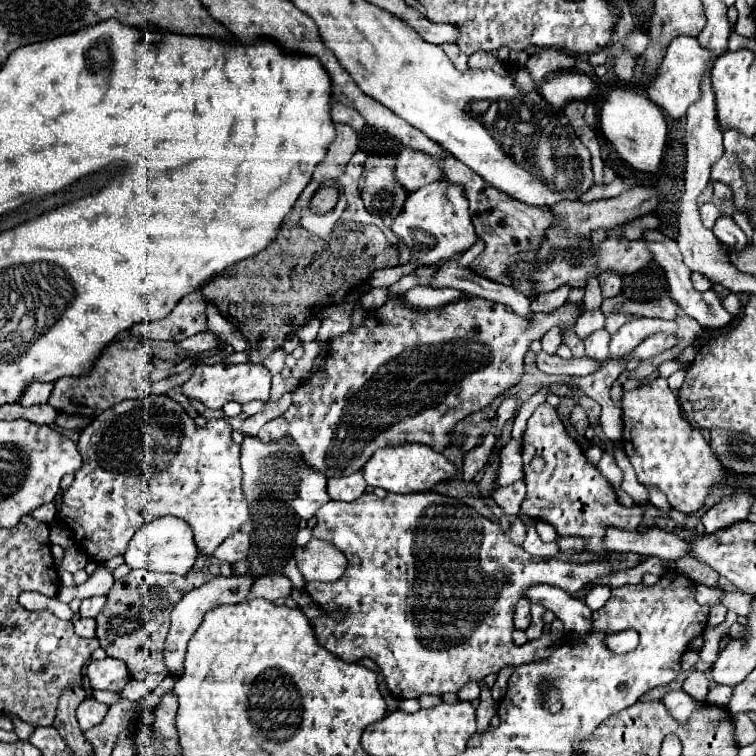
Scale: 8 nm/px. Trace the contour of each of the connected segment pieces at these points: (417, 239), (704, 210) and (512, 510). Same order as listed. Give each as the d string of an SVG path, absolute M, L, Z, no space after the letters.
M439 181L407 195L401 213L391 225L391 231L405 243L411 251L411 259L419 267L437 267L465 253L477 241L463 191L459 191L459 187L447 187L447 183Z
M705 203L703 207L701 207L701 219L703 219L703 225L707 227L707 229L711 229L713 227L713 223L719 219L719 209L713 205L713 203Z
M517 481L517 483L509 485L509 487L497 487L491 493L491 497L503 509L505 515L519 515L521 503L525 499L525 483Z

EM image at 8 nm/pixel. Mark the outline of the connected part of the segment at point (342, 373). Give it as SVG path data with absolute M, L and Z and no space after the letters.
M391 297L379 309L371 311L355 331L335 335L335 337L329 339L331 345L329 345L329 353L325 357L323 373L317 373L309 381L303 381L301 387L297 387L293 391L293 407L289 407L289 411L283 417L265 423L259 429L257 437L263 443L273 443L275 439L289 439L295 445L297 455L305 461L305 465L325 473L325 477L345 477L345 475L351 475L351 473L363 469L363 465L371 459L371 455L381 447L395 447L395 445L405 445L405 443L423 443L423 445L429 445L431 449L435 449L437 453L443 453L443 449L451 445L451 433L455 431L459 421L463 421L467 415L491 405L495 397L503 395L505 391L509 391L511 387L515 387L521 381L523 357L525 357L531 341L541 339L555 325L563 327L567 323L575 323L577 317L579 317L577 307L567 305L567 303L561 309L557 309L555 313L547 313L547 315L545 313L535 313L535 323L527 323L525 319L519 319L519 315L507 313L505 305L495 303L495 301L487 301L487 299L481 299L481 297L465 297L465 299L459 299L459 301L447 303L443 307L435 307L435 309L413 309L401 297Z

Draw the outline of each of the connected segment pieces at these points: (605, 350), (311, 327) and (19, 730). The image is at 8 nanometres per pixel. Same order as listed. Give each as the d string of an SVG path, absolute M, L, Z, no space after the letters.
M599 329L595 331L595 335L589 335L585 339L585 355L597 363L605 363L611 359L611 353L609 353L609 335Z
M311 317L309 321L306 321L306 323L298 329L296 334L301 342L313 341L318 334L320 325L321 322L319 319Z
M1 713L1 715L9 718L14 723L14 731L21 740L29 740L31 734L34 731L33 725L22 721L18 717L13 717L13 715L9 715L8 713Z

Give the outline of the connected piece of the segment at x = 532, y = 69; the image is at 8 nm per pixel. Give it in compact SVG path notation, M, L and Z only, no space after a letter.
M541 49L539 53L533 53L527 59L525 69L529 71L531 79L537 85L541 85L545 79L549 79L549 75L571 71L573 65L575 65L575 57L569 57L559 49Z

